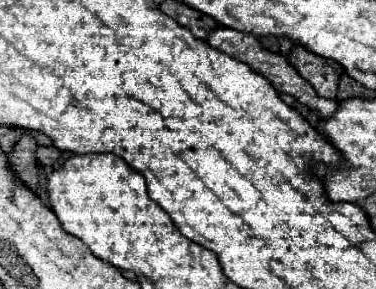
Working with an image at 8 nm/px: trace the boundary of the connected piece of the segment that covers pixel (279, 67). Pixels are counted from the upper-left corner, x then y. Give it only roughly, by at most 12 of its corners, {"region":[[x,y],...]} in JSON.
{"region":[[220,26],[212,48],[248,64],[328,118],[338,102],[320,100],[284,56],[264,50],[256,36]]}

